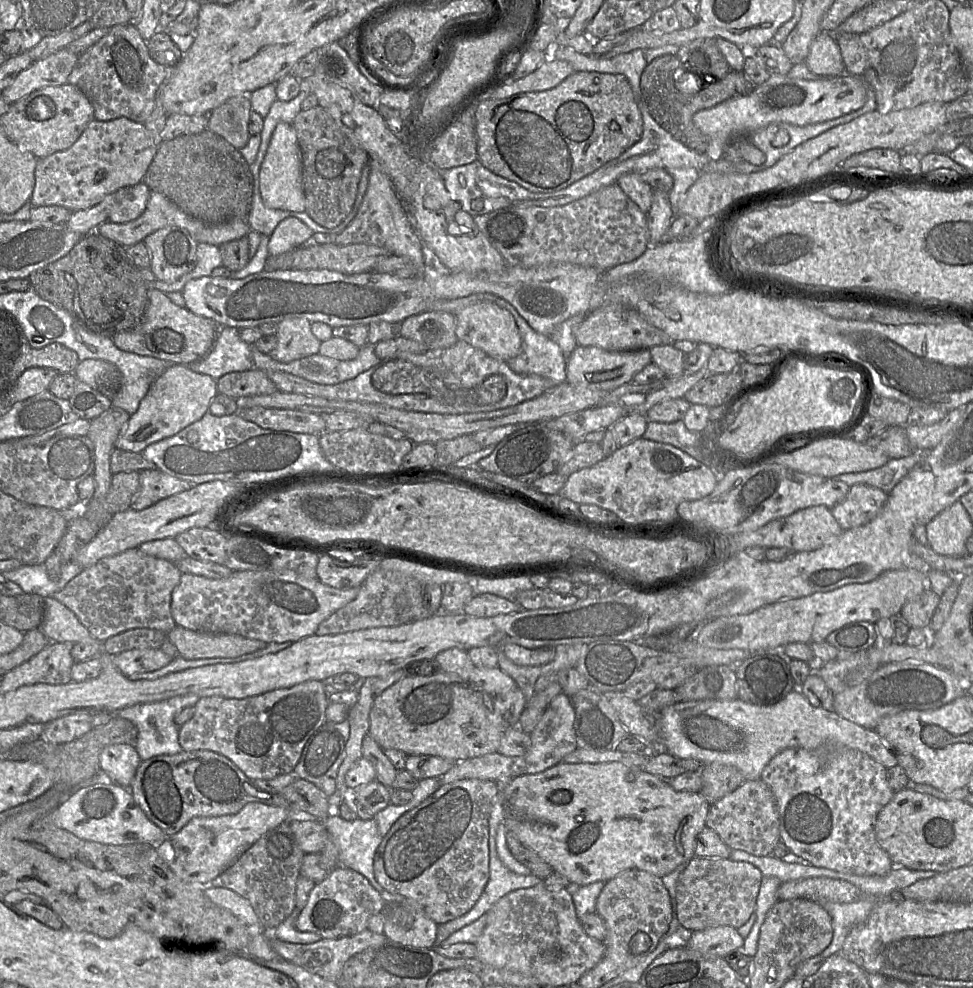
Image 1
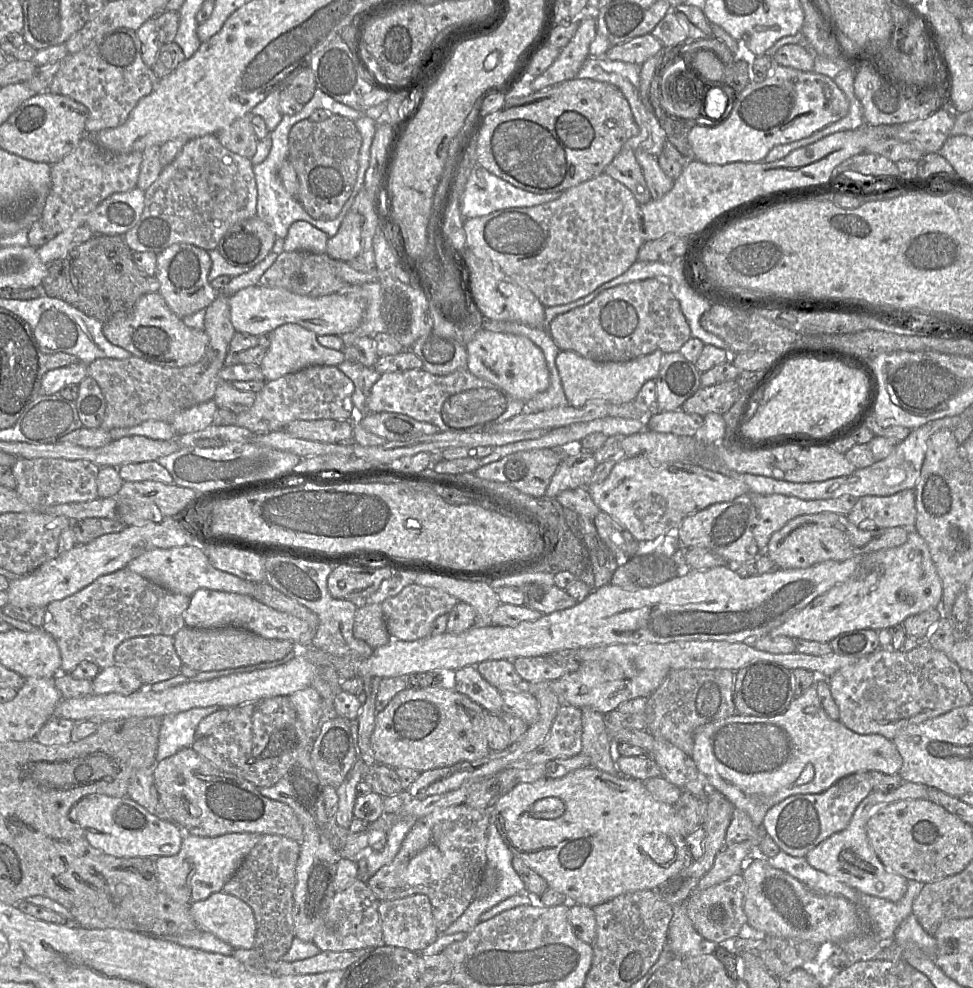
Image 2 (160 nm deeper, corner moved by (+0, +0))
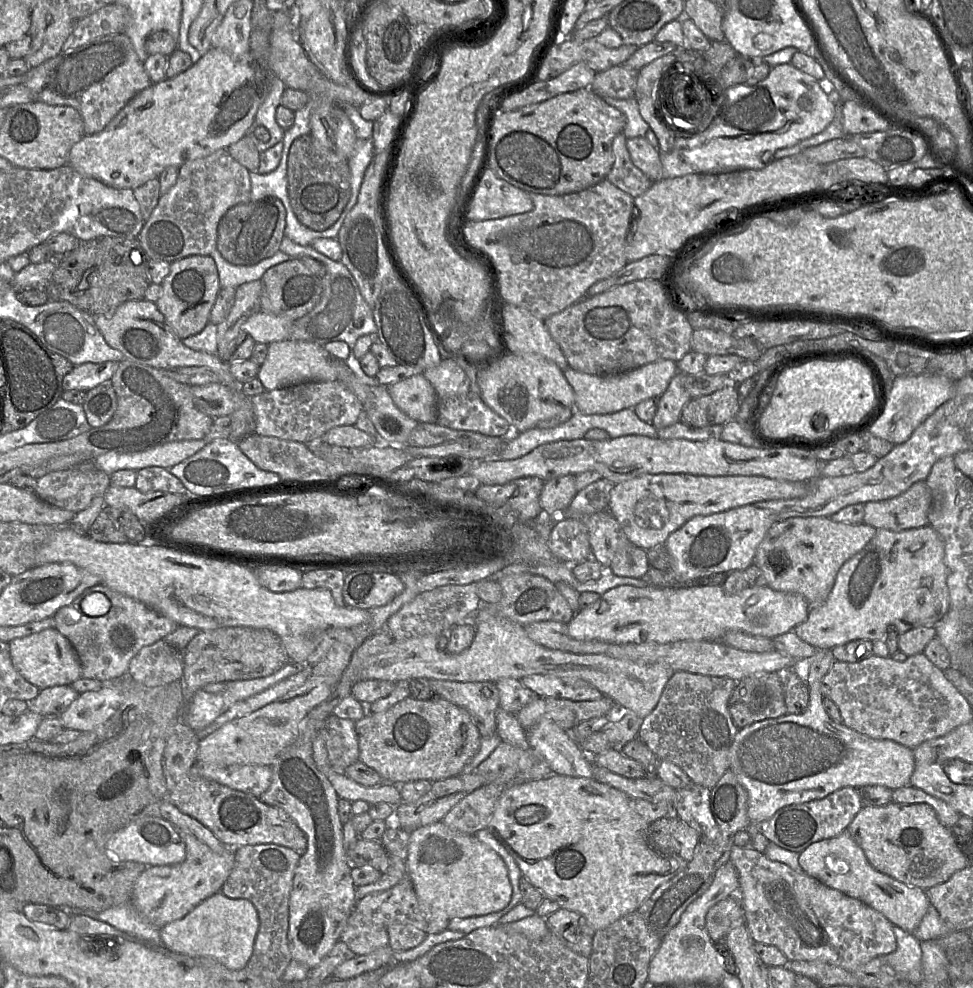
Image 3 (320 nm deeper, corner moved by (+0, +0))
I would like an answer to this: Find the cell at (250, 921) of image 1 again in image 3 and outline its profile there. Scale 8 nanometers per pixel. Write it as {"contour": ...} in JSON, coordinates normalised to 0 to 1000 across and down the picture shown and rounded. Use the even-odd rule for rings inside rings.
{"contour":[[[227,903],[207,913],[189,929],[165,939],[166,957],[197,969],[215,968],[237,982],[253,980],[266,940],[262,917],[254,910],[238,910]]]}

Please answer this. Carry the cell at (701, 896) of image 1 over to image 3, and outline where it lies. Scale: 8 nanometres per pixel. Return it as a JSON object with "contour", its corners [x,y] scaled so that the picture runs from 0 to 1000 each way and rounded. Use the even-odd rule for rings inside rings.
{"contour":[[[755,906],[739,912],[726,925],[726,940],[733,953],[744,952],[750,940],[761,934],[765,934],[764,918]]]}

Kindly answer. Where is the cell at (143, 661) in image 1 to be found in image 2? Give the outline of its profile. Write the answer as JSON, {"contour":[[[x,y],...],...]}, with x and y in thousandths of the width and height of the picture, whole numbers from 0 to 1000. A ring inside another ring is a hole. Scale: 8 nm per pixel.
{"contour":[[[119,671],[116,674],[103,677],[96,688],[95,702],[133,703],[146,695],[145,687],[136,677]]]}

